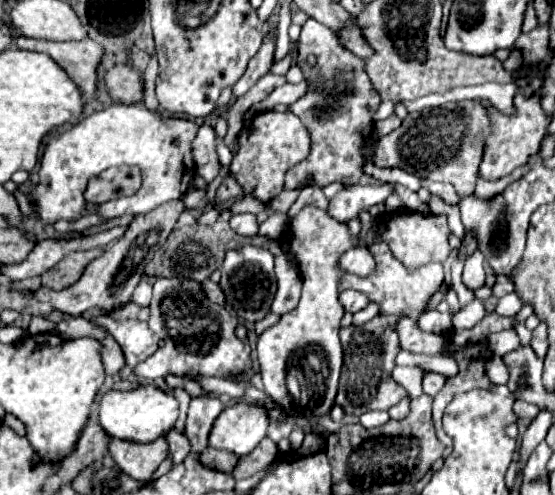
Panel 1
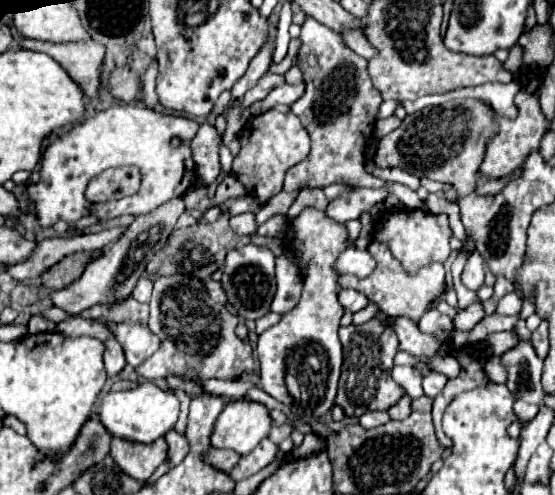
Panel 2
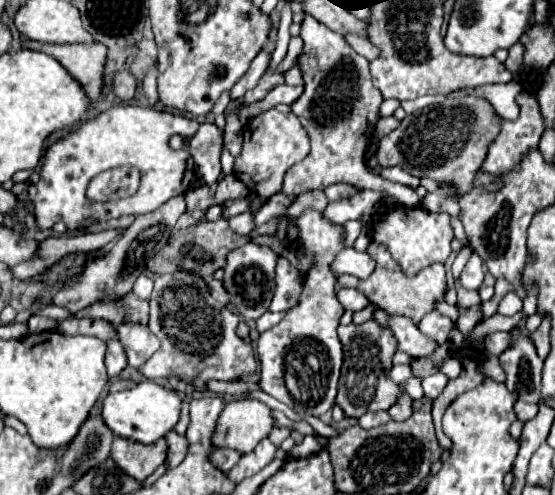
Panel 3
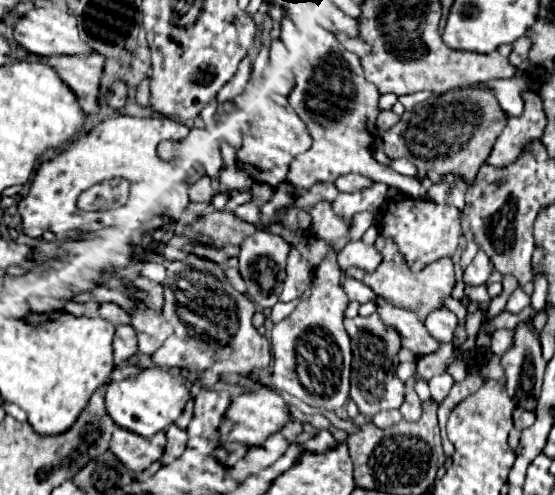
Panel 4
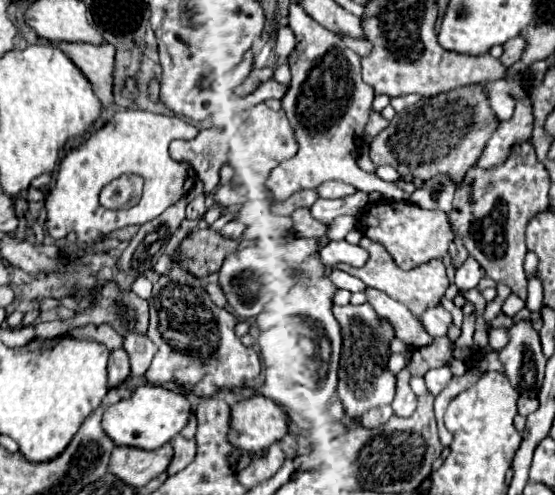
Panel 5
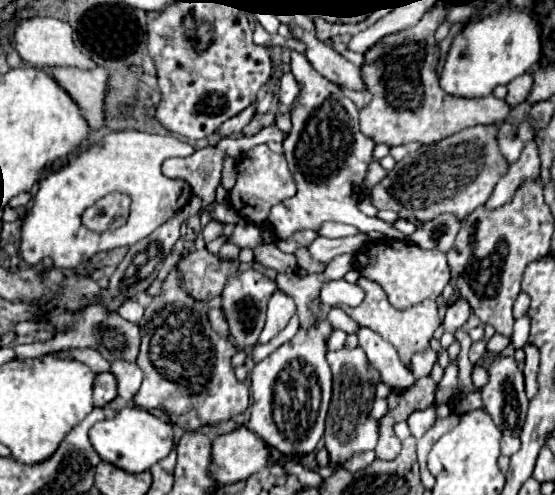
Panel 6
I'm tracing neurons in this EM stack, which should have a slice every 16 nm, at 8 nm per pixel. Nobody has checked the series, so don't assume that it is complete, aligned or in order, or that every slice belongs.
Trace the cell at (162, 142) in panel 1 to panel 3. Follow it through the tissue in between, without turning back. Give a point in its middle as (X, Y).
(126, 135)

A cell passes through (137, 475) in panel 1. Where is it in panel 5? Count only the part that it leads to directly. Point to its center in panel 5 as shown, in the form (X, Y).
(141, 467)

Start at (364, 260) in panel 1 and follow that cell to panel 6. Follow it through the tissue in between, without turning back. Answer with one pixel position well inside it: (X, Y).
(338, 292)

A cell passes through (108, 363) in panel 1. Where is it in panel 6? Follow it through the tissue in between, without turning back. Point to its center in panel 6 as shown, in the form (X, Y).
(106, 384)

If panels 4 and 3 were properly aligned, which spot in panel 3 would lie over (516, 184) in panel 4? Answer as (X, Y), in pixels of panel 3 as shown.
(512, 189)

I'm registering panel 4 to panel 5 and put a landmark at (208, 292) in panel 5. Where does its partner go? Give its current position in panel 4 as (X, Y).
(230, 276)

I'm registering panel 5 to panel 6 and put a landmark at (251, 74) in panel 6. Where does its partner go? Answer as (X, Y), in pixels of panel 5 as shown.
(243, 28)

